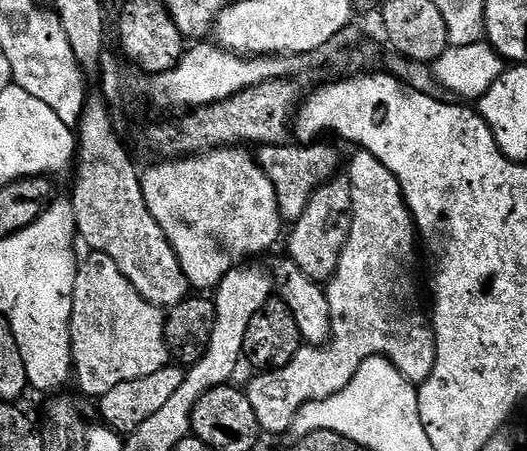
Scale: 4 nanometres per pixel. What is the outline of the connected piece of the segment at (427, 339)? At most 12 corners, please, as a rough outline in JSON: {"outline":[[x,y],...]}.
{"outline":[[377,157],[351,159],[350,234],[325,284],[329,338],[245,387],[290,432],[369,357],[433,373],[417,228]]}

